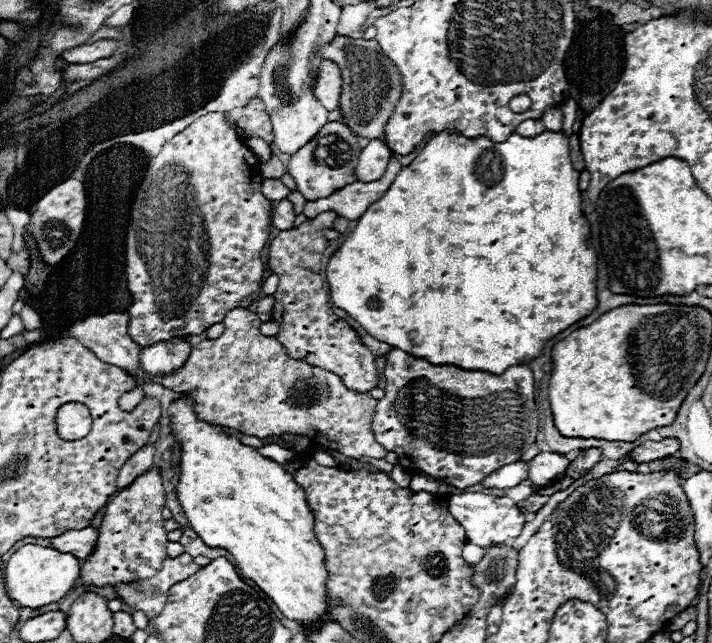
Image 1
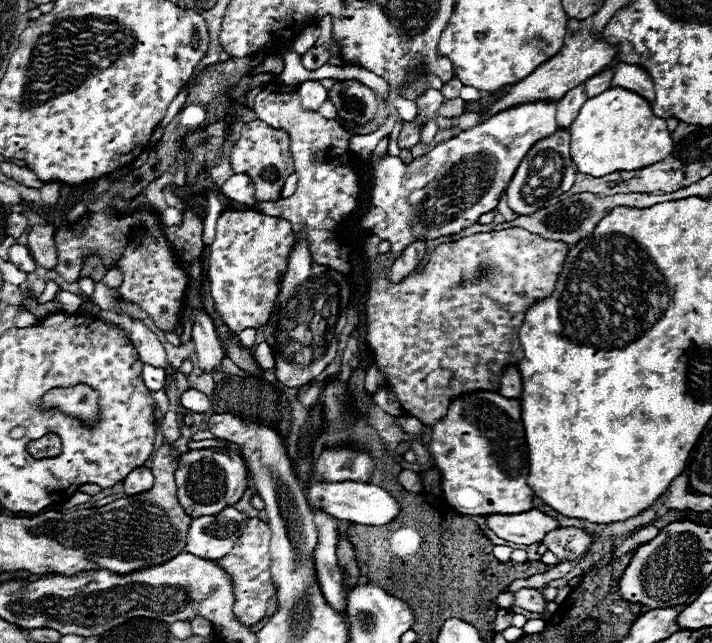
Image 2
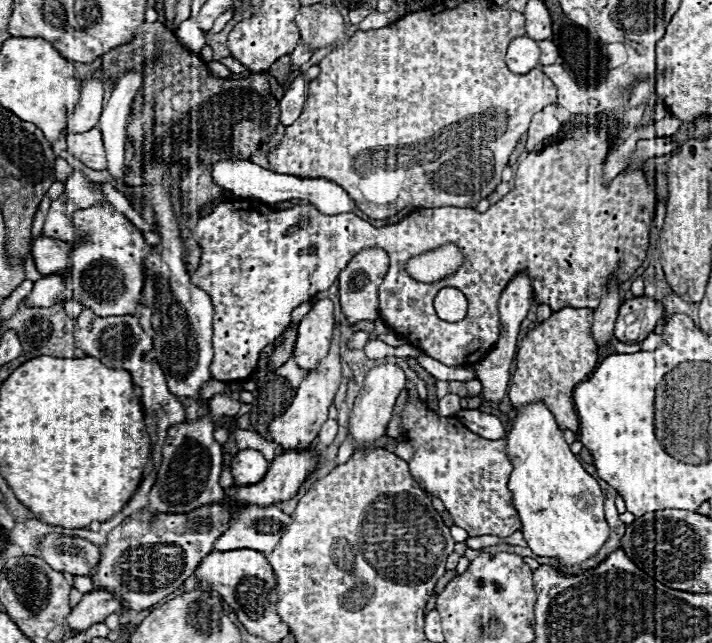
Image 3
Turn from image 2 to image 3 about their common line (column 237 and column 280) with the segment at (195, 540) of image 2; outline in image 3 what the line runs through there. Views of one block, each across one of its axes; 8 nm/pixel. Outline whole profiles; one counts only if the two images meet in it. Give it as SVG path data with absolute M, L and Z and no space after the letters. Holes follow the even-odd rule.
M246 506L232 514L228 530L216 540L216 550L252 548L258 552L272 552L280 542L280 532L292 524L292 516L276 506L258 508Z

